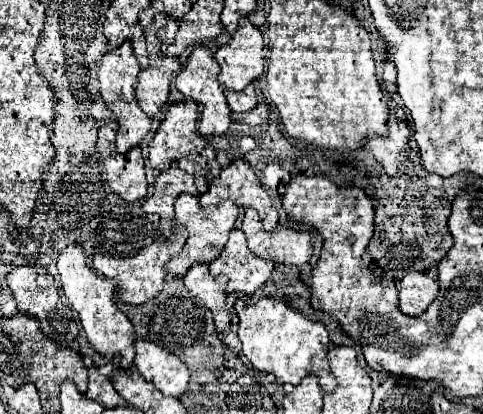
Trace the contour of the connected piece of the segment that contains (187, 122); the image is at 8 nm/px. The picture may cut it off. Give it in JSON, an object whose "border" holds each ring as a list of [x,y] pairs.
{"border":[[[178,102],[174,104],[164,122],[160,124],[160,128],[156,130],[152,142],[150,142],[150,154],[148,154],[148,160],[150,160],[150,166],[154,170],[168,170],[170,162],[178,162],[178,166],[192,174],[194,176],[194,184],[198,188],[198,192],[206,192],[208,186],[210,186],[210,180],[216,178],[220,174],[220,166],[216,162],[216,152],[214,148],[208,144],[208,140],[204,136],[198,134],[198,128],[196,128],[196,118],[198,118],[198,108],[196,108],[196,102]]]}

